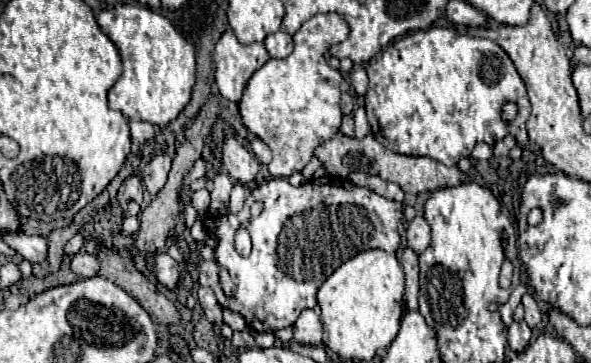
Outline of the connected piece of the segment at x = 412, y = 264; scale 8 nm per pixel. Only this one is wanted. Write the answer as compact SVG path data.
M406 248L402 252L402 268L406 274L406 306L408 310L416 310L418 308L418 254L414 254L414 250Z

